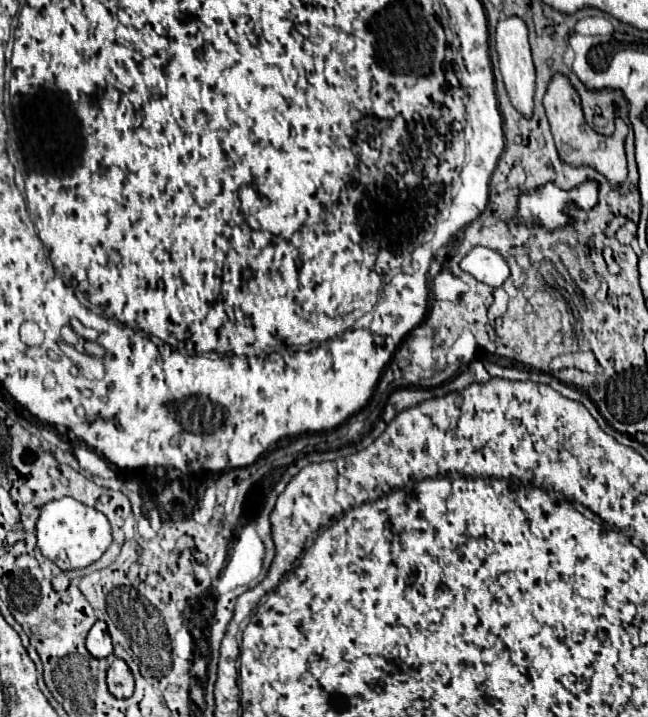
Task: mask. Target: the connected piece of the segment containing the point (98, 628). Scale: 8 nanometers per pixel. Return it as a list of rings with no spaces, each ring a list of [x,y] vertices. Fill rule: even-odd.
[[[98,620],[98,622],[90,628],[88,638],[86,638],[86,648],[88,648],[88,652],[90,652],[94,658],[106,658],[106,656],[112,654],[112,640],[110,640],[106,622]]]

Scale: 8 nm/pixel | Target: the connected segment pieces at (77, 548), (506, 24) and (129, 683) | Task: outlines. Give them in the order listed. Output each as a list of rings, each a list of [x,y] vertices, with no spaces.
[[[70,496],[50,500],[40,508],[40,518],[36,522],[36,538],[40,552],[62,570],[86,568],[88,564],[96,562],[112,542],[108,518],[96,508],[86,506]]]
[[[512,16],[512,18],[498,22],[496,52],[500,58],[500,72],[502,72],[504,86],[506,86],[506,92],[508,92],[512,106],[524,118],[530,118],[532,116],[532,96],[534,96],[534,62],[532,62],[532,54],[530,54],[528,30],[526,30],[524,20],[520,20],[518,16]]]
[[[116,658],[108,668],[108,688],[116,698],[130,698],[134,692],[134,678],[128,664]]]

